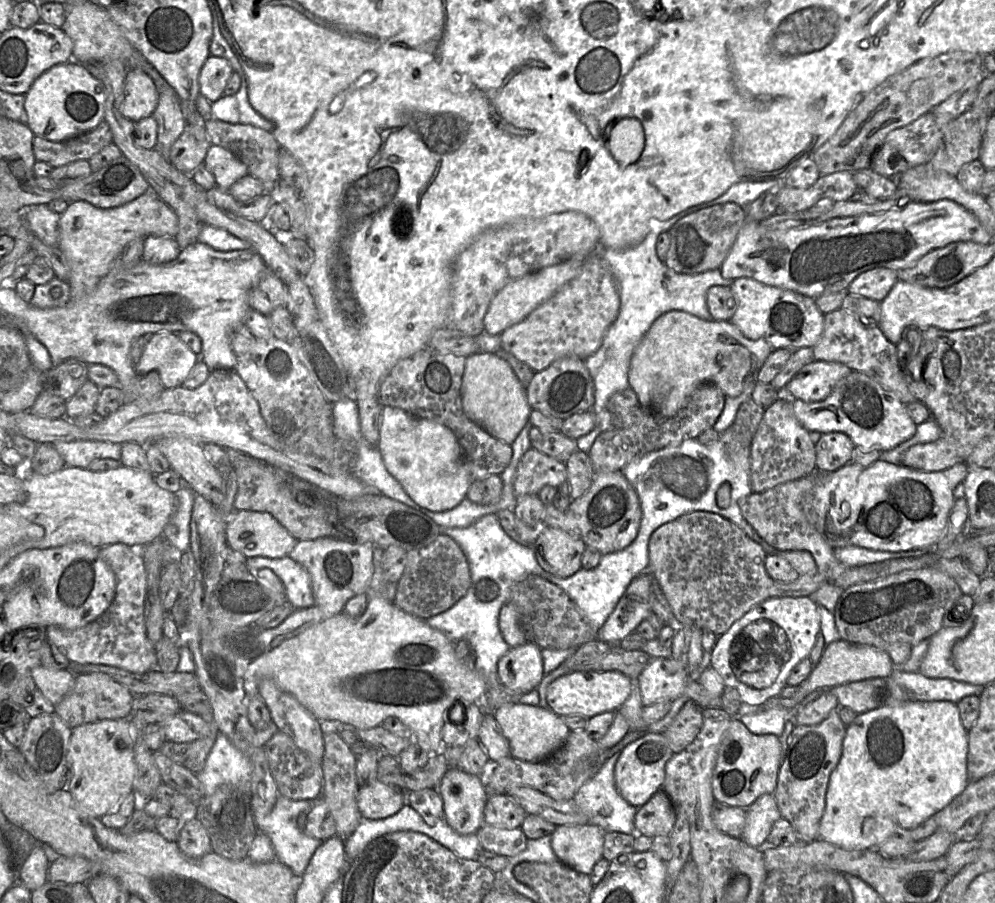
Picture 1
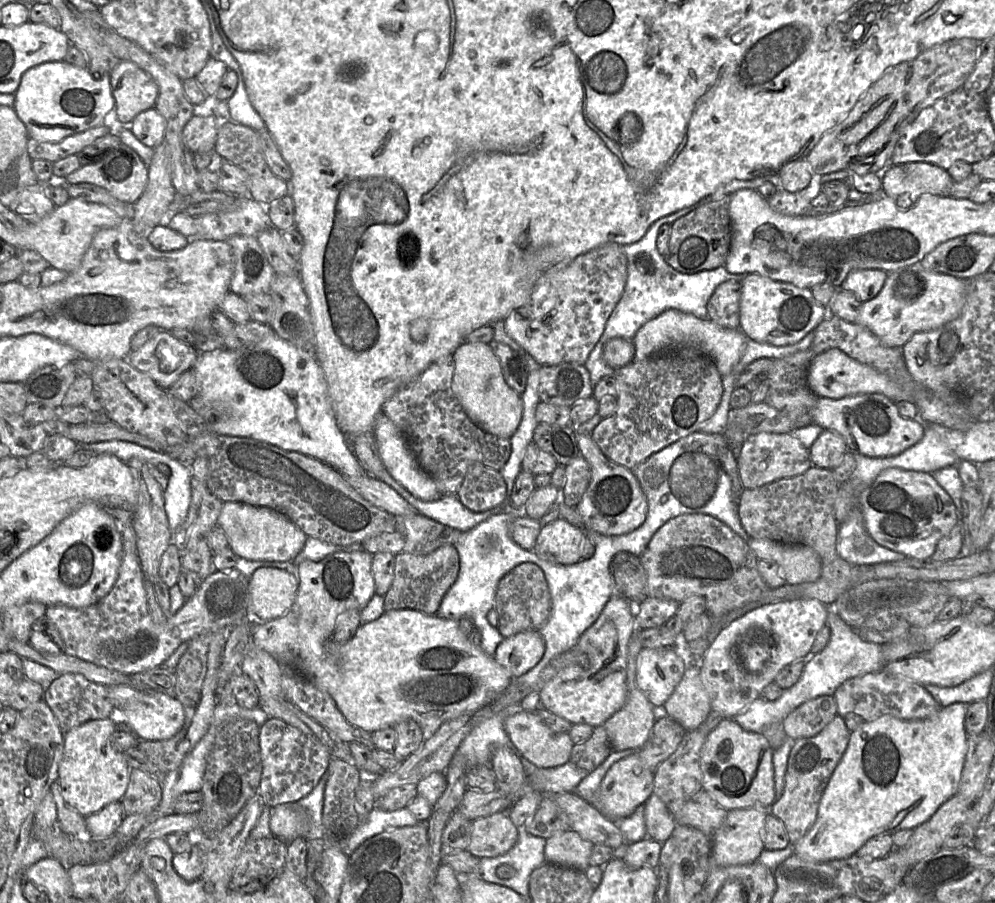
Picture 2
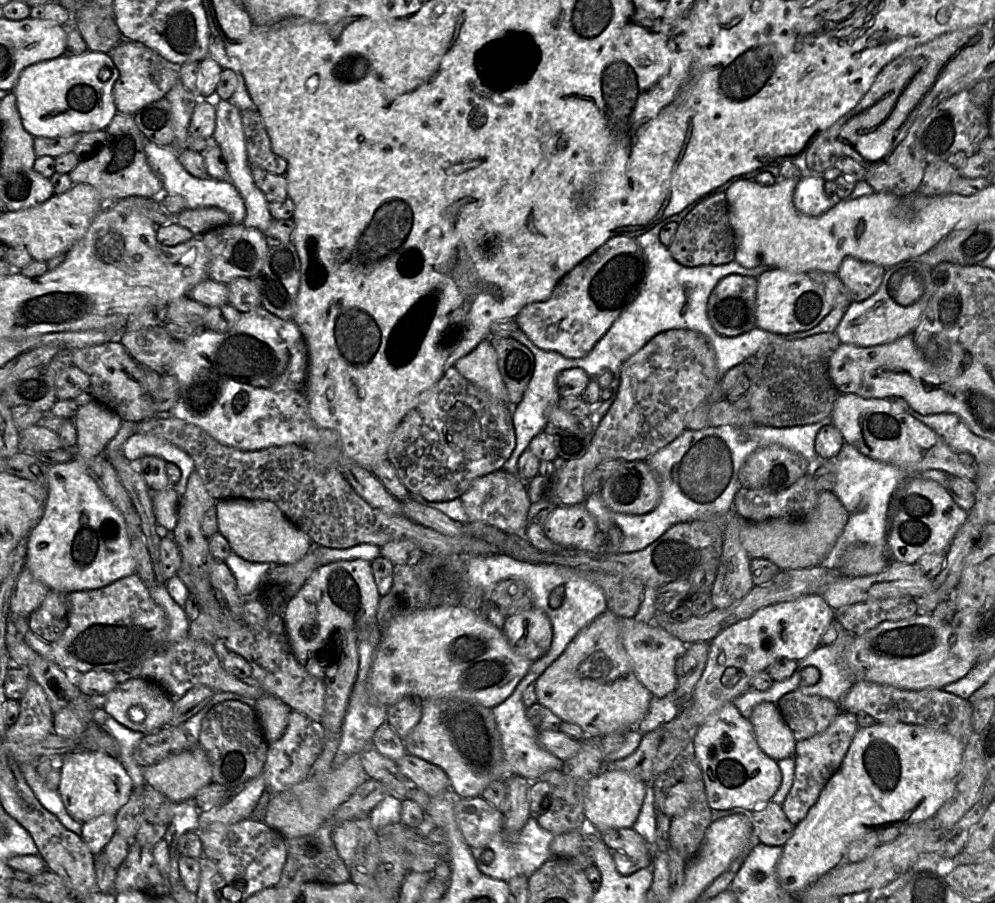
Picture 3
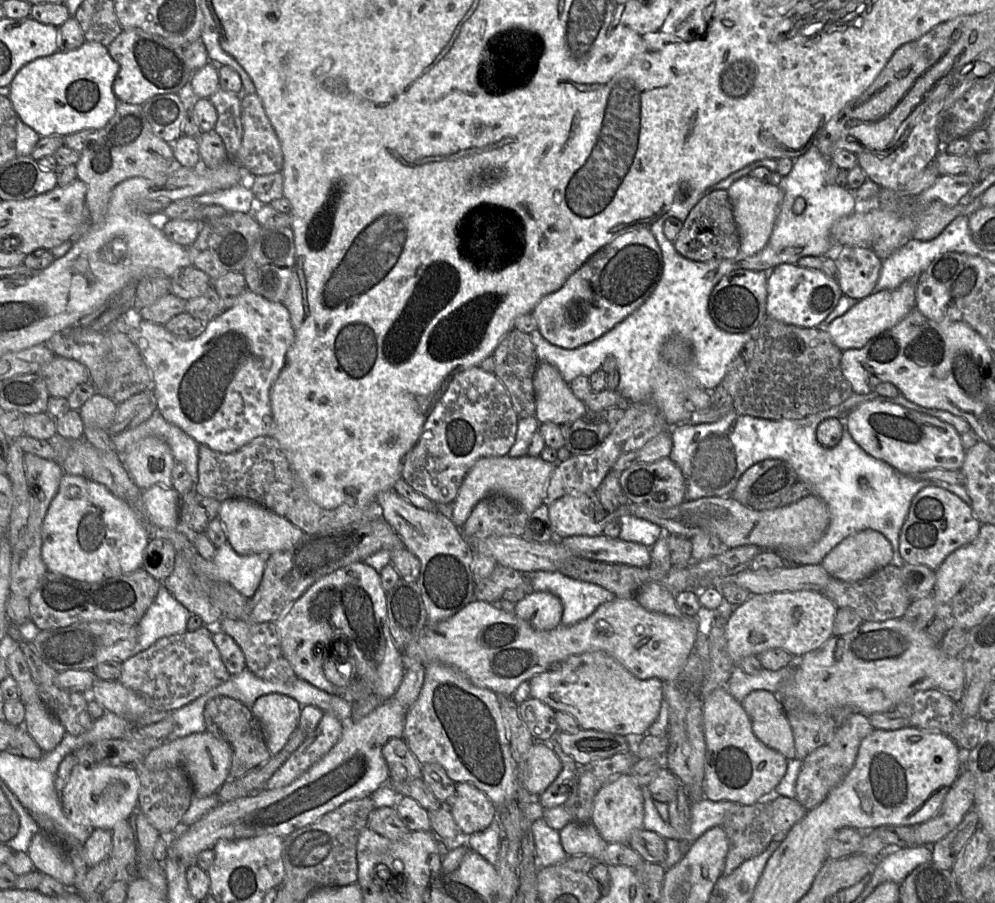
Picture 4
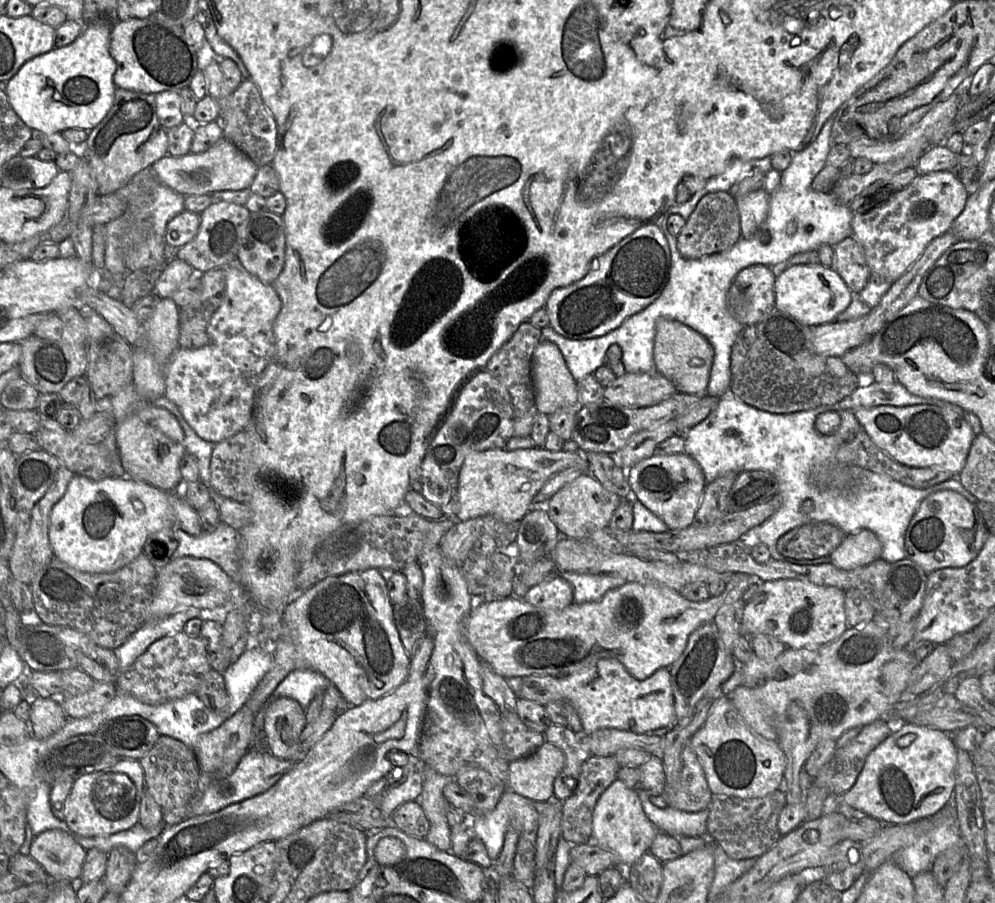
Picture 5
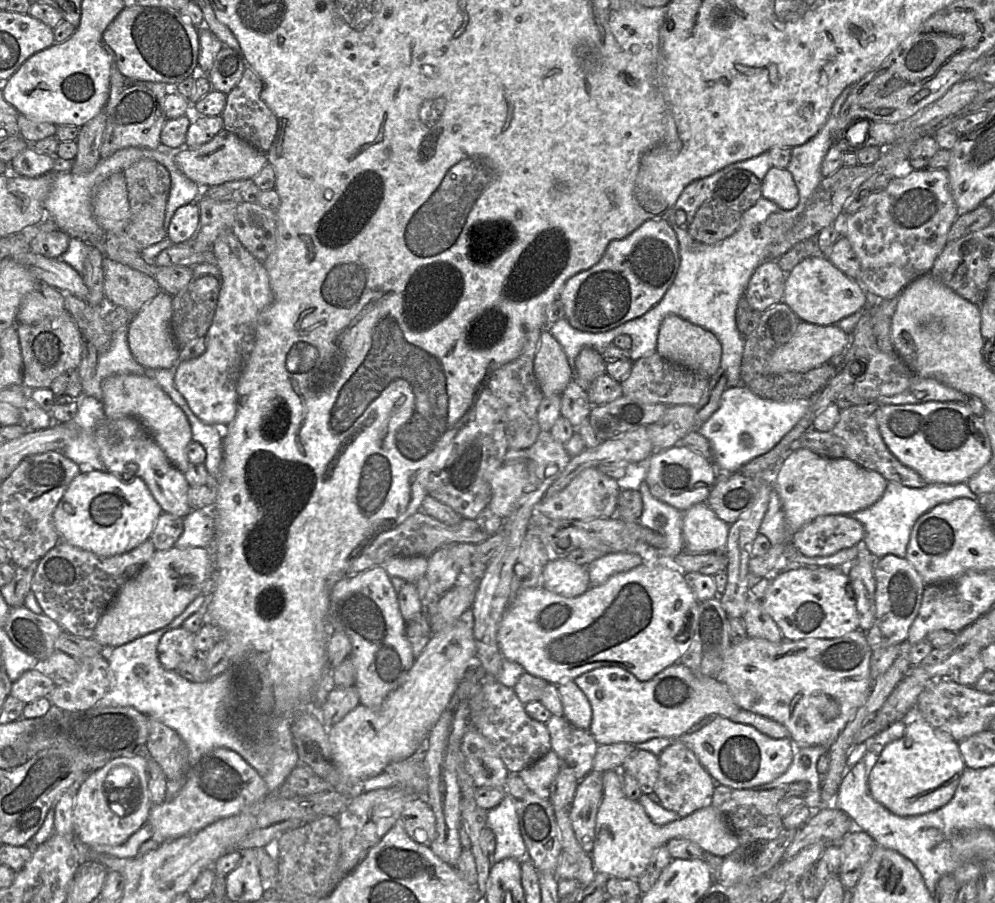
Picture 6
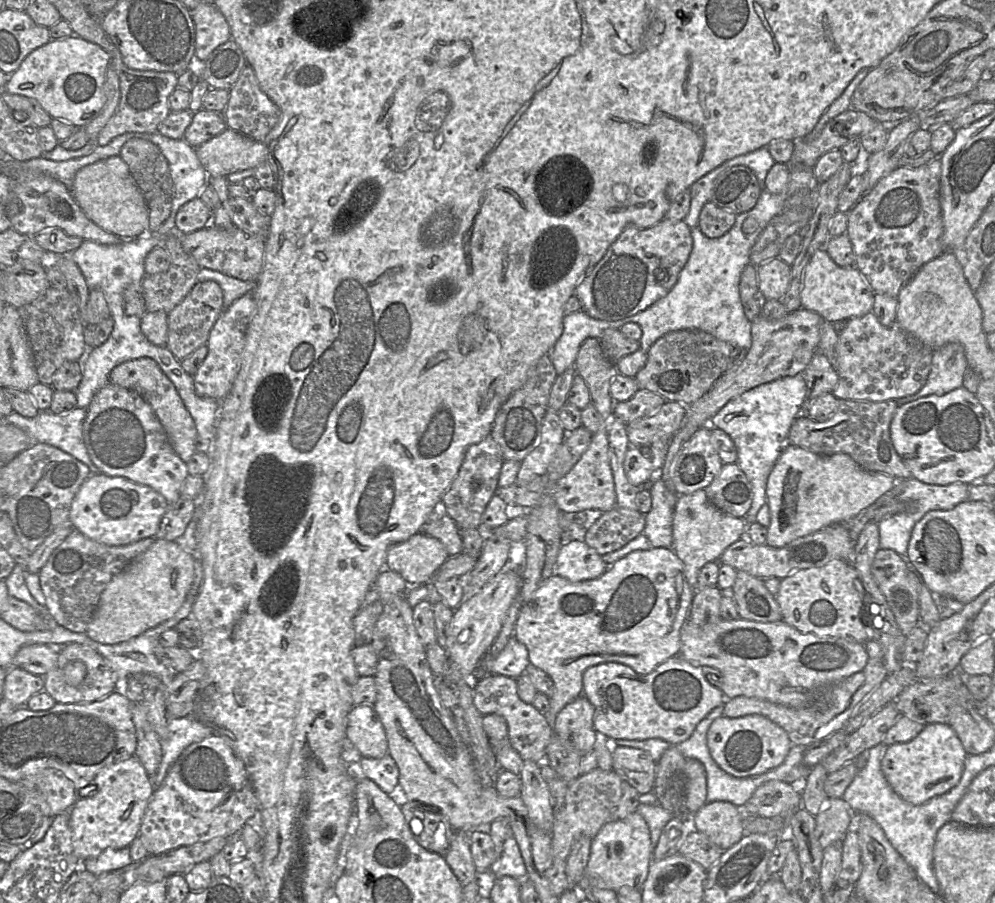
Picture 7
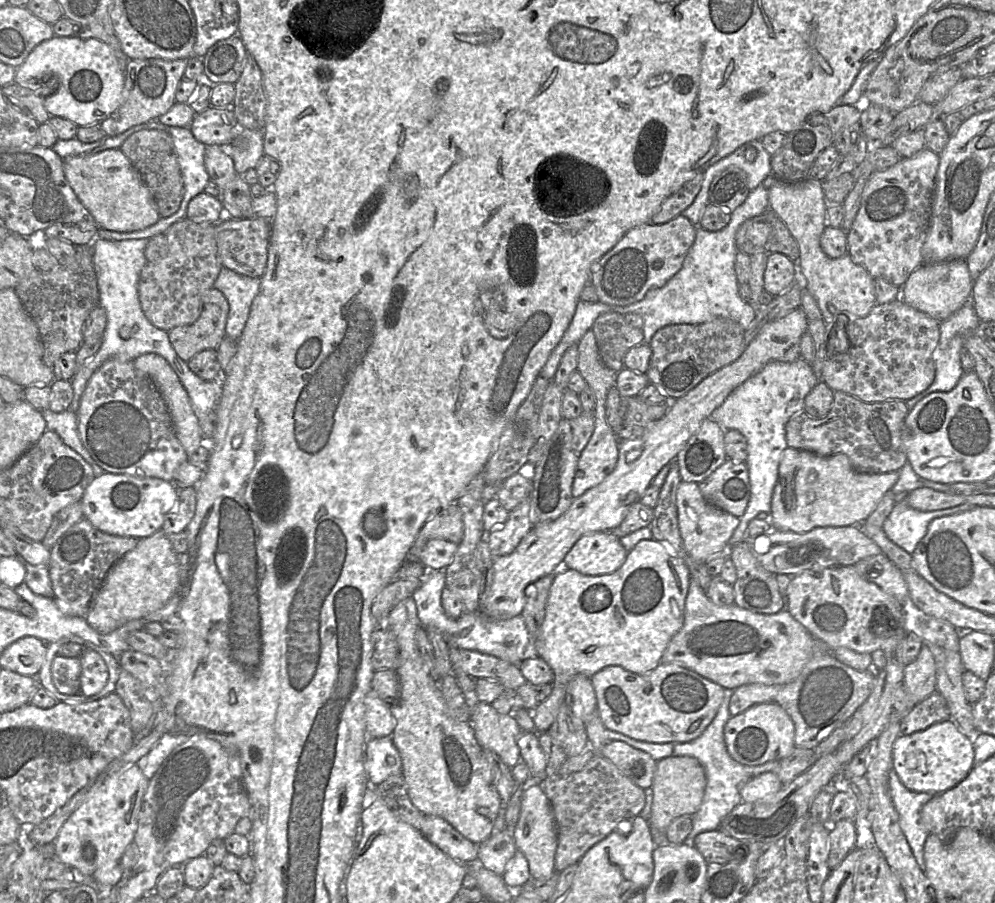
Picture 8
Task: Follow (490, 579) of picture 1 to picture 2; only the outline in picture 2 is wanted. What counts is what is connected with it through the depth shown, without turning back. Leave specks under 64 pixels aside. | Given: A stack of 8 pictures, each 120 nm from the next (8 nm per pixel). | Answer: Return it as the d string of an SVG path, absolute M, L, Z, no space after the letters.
M509 499L509 508L506 511L500 511L497 514L493 514L474 528L461 533L459 538L454 542L454 546L456 547L460 558L458 577L447 591L440 608L436 613L441 618L456 619L458 621L463 617L471 619L480 632L481 648L490 656L494 656L497 646L504 638L500 634L498 628L491 625L487 619L489 610L494 608L495 594L499 581L516 566L522 563L533 563L536 565L538 560L542 559L533 550L522 548L512 540L510 535L510 524L516 517L520 516L524 516L524 509L511 509Z

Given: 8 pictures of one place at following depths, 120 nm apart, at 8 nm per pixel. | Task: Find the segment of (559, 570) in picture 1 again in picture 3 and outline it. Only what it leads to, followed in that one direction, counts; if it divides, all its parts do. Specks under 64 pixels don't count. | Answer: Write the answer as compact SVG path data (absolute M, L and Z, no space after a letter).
M584 503L555 507L543 527L544 534L561 547L601 554L603 548L594 541L597 531L596 521Z

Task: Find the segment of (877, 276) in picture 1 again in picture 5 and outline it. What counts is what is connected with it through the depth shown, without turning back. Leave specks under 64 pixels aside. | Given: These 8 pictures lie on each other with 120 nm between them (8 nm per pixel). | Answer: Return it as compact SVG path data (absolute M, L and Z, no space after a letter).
M851 235L833 248L833 269L853 295L860 294L871 278L870 268L862 246Z

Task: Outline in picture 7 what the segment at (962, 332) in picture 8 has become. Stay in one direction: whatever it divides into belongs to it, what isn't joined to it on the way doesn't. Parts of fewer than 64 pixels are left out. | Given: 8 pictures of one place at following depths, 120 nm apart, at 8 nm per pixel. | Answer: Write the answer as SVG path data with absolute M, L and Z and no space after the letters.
M948 343L934 350L931 370L925 385L915 394L894 399L899 406L929 395L944 395L963 386L968 368L964 347Z

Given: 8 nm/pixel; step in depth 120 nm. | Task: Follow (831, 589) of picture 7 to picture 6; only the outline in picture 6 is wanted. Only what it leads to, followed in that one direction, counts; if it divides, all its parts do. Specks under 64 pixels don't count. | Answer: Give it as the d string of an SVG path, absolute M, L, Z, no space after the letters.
M801 567L781 572L771 579L761 601L785 640L833 639L859 628L850 578L840 567Z

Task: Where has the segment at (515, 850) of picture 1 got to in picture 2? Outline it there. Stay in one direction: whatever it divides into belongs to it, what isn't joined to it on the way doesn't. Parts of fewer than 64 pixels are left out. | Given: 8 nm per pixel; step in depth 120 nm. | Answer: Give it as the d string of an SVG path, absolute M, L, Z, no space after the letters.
M506 811L480 817L472 822L468 851L478 858L497 857L509 851L517 842L518 828Z

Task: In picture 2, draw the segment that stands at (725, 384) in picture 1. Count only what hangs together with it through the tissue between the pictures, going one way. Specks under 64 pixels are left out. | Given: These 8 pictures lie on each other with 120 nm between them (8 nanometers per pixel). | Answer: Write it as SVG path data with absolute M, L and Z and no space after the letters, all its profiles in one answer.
M669 309L646 322L631 341L635 347L634 361L642 361L658 354L696 349L710 357L720 375L724 377L729 375L740 361L746 348L747 339L739 328L723 328L709 318L700 319L692 314Z

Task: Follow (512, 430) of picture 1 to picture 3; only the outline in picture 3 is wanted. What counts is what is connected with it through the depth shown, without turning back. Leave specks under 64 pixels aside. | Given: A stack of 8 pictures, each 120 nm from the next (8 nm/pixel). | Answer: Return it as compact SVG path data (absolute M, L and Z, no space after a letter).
M489 338L482 340L469 354L459 359L454 368L475 386L509 404L506 386L498 368L498 357Z

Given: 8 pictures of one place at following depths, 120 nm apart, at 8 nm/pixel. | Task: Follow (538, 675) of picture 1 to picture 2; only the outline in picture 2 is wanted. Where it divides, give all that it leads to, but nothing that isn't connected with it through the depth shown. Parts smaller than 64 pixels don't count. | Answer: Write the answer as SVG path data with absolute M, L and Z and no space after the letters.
M528 630L503 638L494 658L514 679L532 669L542 659L544 651L545 642L540 631Z

